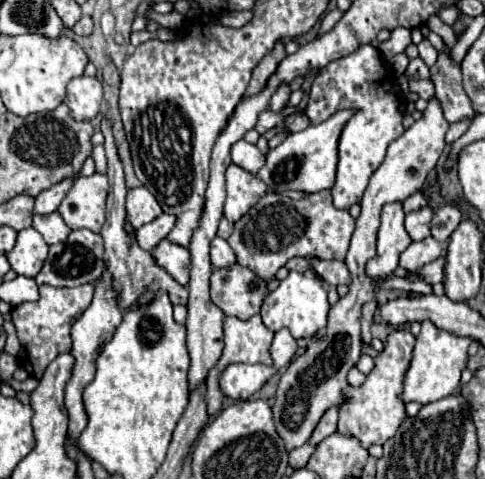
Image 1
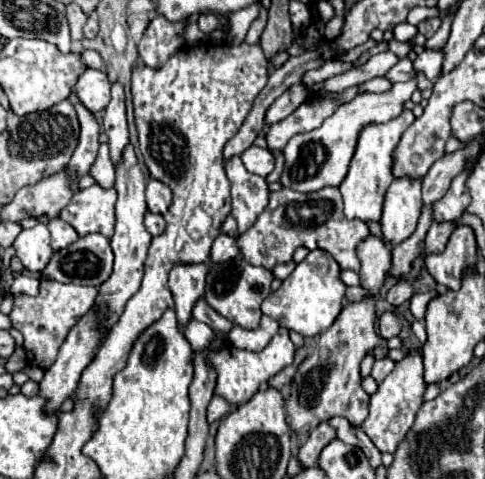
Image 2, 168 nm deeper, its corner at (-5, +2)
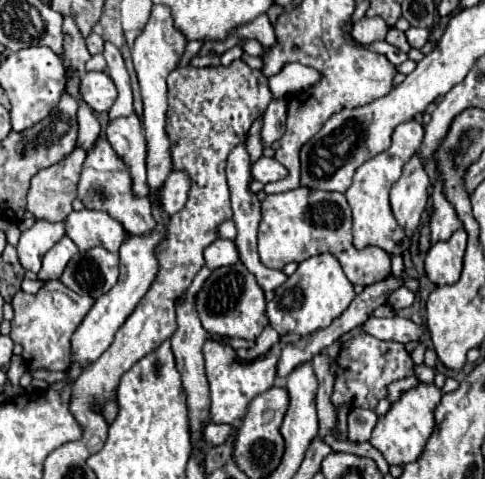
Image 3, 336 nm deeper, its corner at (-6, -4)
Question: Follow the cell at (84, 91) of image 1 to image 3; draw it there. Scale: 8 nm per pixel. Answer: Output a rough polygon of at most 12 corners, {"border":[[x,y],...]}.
{"border":[[106,73],[82,77],[82,97],[96,111],[110,111],[116,87]]}

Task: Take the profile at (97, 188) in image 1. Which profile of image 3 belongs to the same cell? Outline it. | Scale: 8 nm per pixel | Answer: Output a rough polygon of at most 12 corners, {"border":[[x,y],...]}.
{"border":[[72,211],[66,235],[80,251],[116,253],[126,237],[106,211]]}

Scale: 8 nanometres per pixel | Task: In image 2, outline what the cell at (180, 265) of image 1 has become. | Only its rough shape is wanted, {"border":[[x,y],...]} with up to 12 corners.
{"border":[[175,265],[169,289],[179,329],[193,319],[207,265]]}

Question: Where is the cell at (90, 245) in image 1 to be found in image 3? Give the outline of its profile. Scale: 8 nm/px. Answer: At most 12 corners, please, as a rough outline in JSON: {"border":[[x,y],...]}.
{"border":[[92,247],[60,281],[98,297],[118,281],[118,255]]}

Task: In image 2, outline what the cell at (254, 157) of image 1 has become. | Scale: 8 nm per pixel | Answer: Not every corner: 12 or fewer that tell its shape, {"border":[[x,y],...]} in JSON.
{"border":[[269,149],[243,151],[247,171],[267,177],[275,167]]}

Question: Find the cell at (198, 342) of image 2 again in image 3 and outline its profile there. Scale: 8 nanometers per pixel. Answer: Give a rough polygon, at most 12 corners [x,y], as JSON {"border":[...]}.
{"border":[[218,339],[204,343],[212,421],[234,423],[276,383],[284,343],[242,361]]}

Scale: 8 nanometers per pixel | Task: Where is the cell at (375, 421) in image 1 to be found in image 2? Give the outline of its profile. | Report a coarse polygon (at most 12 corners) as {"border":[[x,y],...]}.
{"border":[[407,353],[371,395],[361,429],[395,453],[423,405],[423,359]]}

